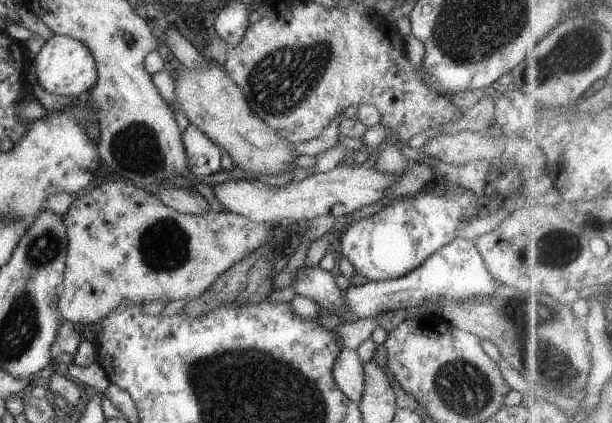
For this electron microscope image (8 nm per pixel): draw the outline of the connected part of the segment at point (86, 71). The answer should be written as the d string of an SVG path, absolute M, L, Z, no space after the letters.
M65 35L52 36L30 63L36 70L38 84L55 96L74 99L85 97L98 82L98 70L92 52L82 42Z

